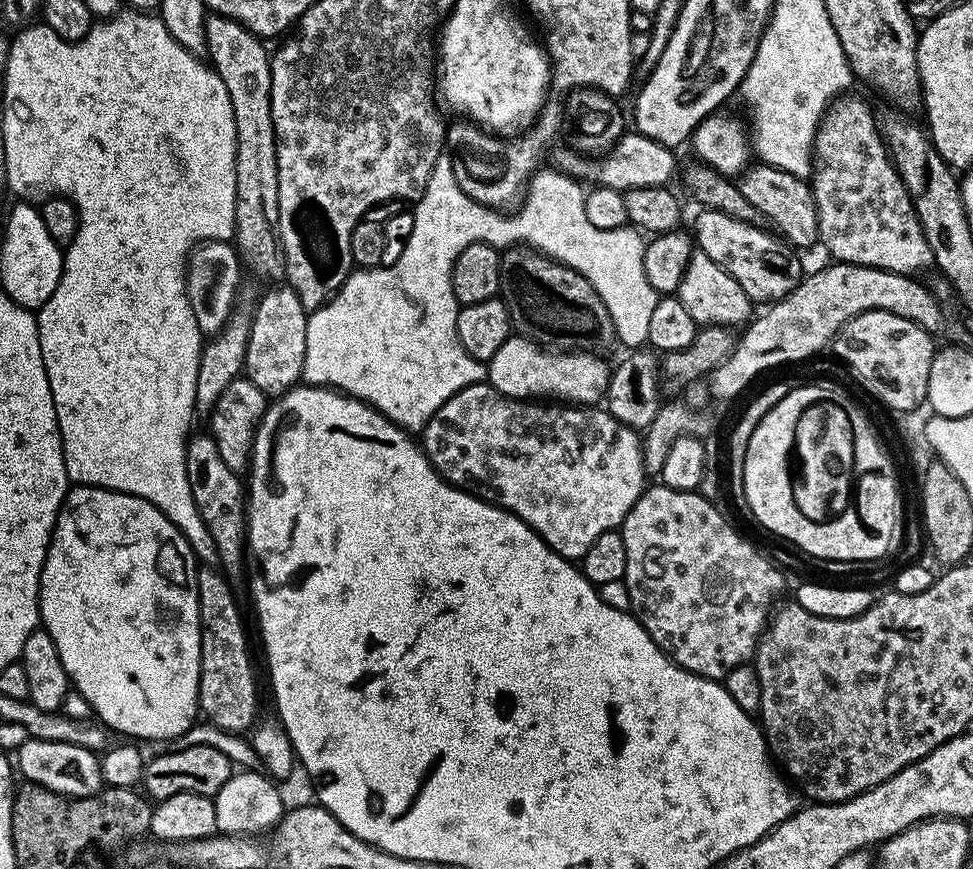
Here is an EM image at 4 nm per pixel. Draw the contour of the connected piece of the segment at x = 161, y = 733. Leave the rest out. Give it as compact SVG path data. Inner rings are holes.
M77 484L69 487L68 496L64 499L64 504L60 508L60 516L56 520L56 529L52 531L52 541L48 544L48 556L44 559L44 569L40 575L40 618L42 621L43 631L50 634L50 638L56 644L58 654L62 658L62 666L66 670L71 687L75 691L81 693L86 698L86 702L92 707L93 713L98 717L99 723L107 726L113 733L121 732L124 736L137 736L140 740L176 740L179 736L184 736L192 728L192 719L198 716L198 705L200 702L200 615L198 614L198 582L196 581L196 573L198 571L198 561L195 554L192 553L192 548L188 544L188 539L181 534L180 531L165 520L163 514L156 509L153 504L146 502L137 496L131 496L125 492L115 492L109 488L95 488L89 484ZM168 568L168 625L164 628L164 571ZM165 632L168 635L168 644L156 644L152 648L152 643L155 642L156 636L160 636Z

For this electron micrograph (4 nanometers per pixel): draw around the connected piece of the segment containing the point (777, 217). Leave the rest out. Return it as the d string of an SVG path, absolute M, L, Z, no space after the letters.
M752 162L740 173L738 183L742 198L746 198L746 202L750 202L750 206L754 206L756 213L763 219L765 216L773 224L771 227L775 235L785 245L793 249L808 248L812 243L815 245L819 241L818 210L811 183L805 177L795 176L763 162Z

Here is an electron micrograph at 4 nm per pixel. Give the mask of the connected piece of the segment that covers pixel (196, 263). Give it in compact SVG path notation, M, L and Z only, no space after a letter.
M206 240L192 249L186 269L186 298L194 310L201 333L222 331L231 316L240 292L242 261L235 247L227 241Z

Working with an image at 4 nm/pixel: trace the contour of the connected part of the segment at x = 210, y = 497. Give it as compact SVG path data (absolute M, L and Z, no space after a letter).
M210 434L204 436L189 435L186 446L186 474L190 478L190 494L194 494L194 504L198 506L198 514L208 527L208 533L214 538L214 546L220 555L220 564L229 577L235 578L240 572L240 563L246 560L246 484L241 473L230 470L226 462L222 462L222 453Z

